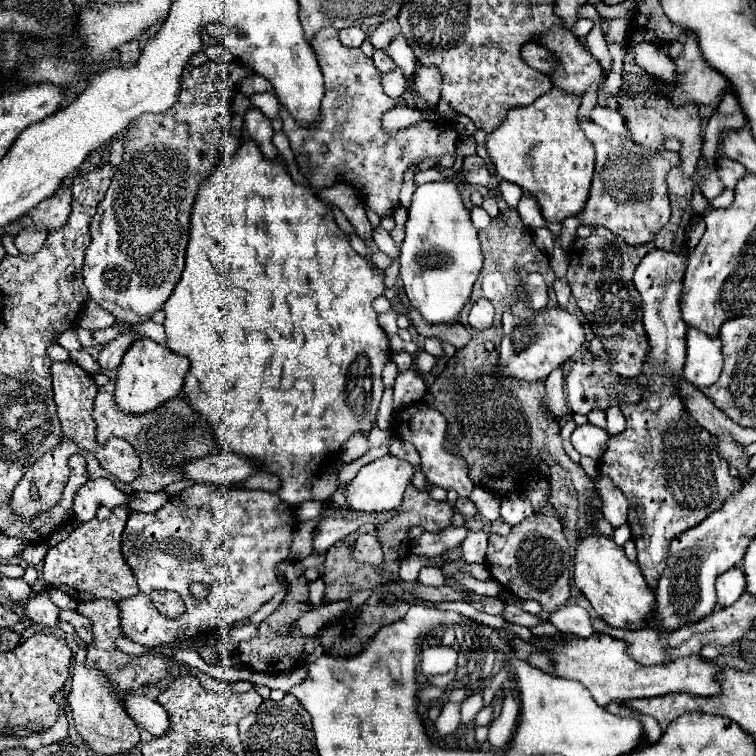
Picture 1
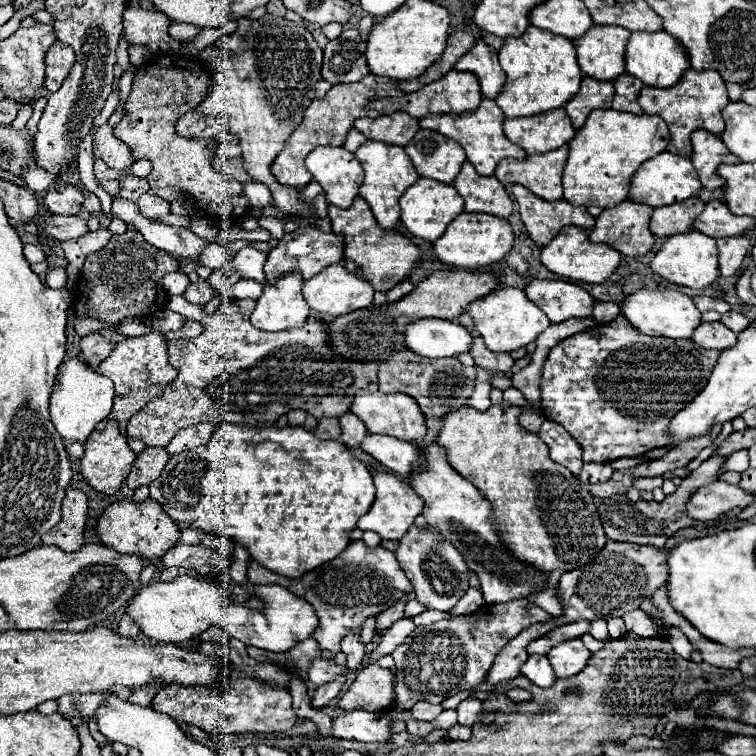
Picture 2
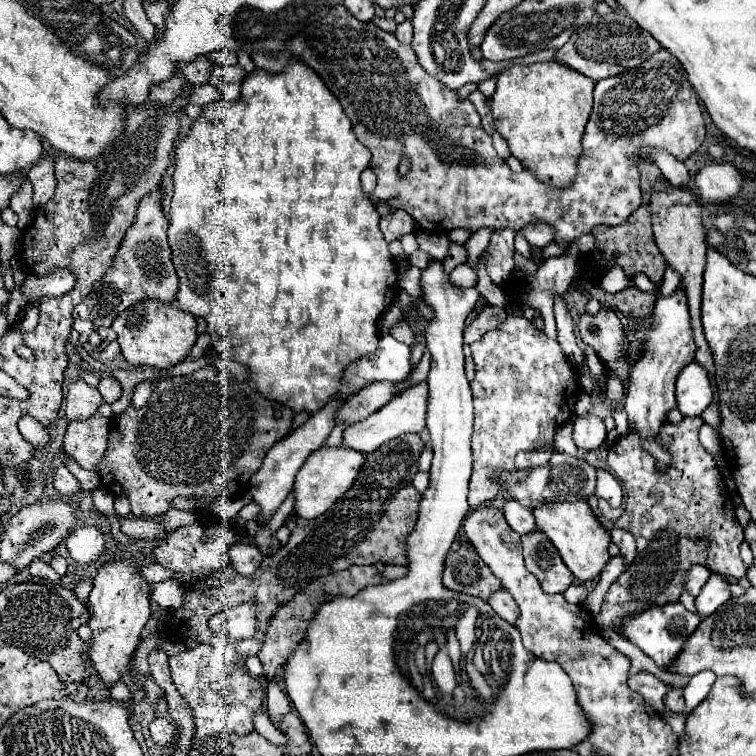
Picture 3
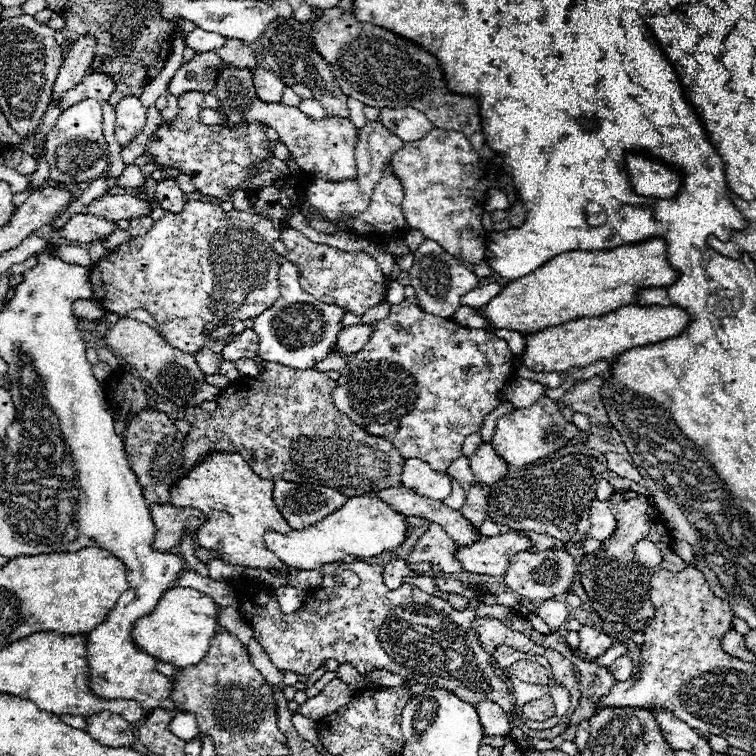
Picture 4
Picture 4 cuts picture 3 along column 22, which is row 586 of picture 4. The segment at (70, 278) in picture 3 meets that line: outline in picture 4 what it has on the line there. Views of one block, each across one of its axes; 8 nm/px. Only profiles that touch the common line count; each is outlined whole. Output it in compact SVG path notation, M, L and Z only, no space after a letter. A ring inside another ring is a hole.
M282 586L276 590L276 600L280 604L280 610L284 614L296 612L302 606L302 600L306 598L306 590L294 588L294 586Z

